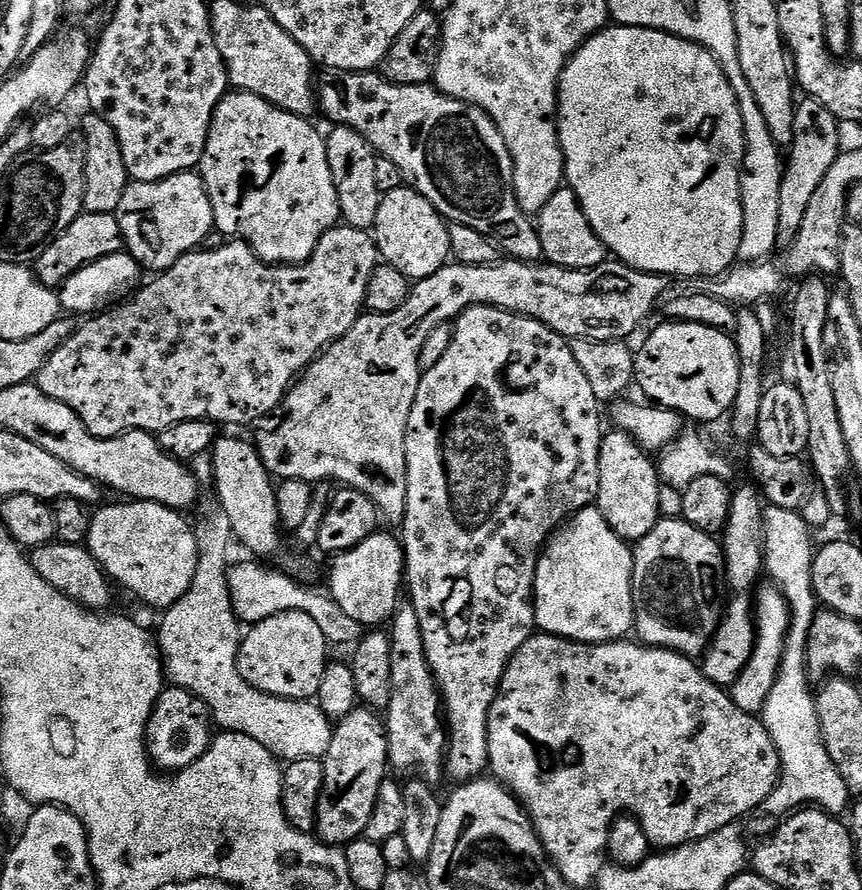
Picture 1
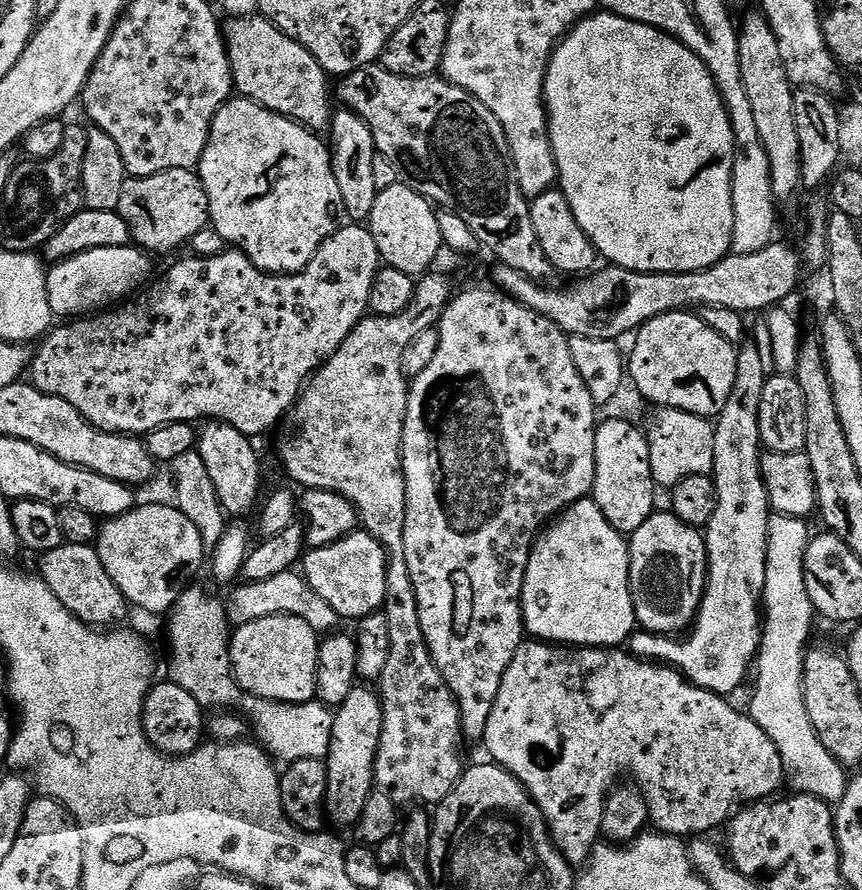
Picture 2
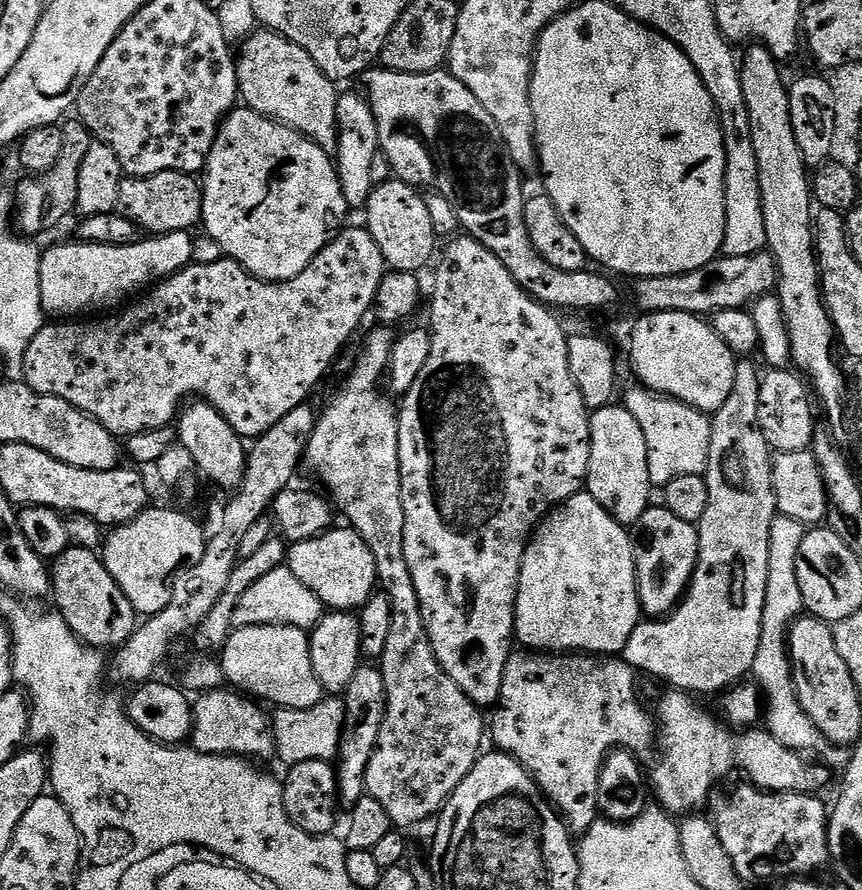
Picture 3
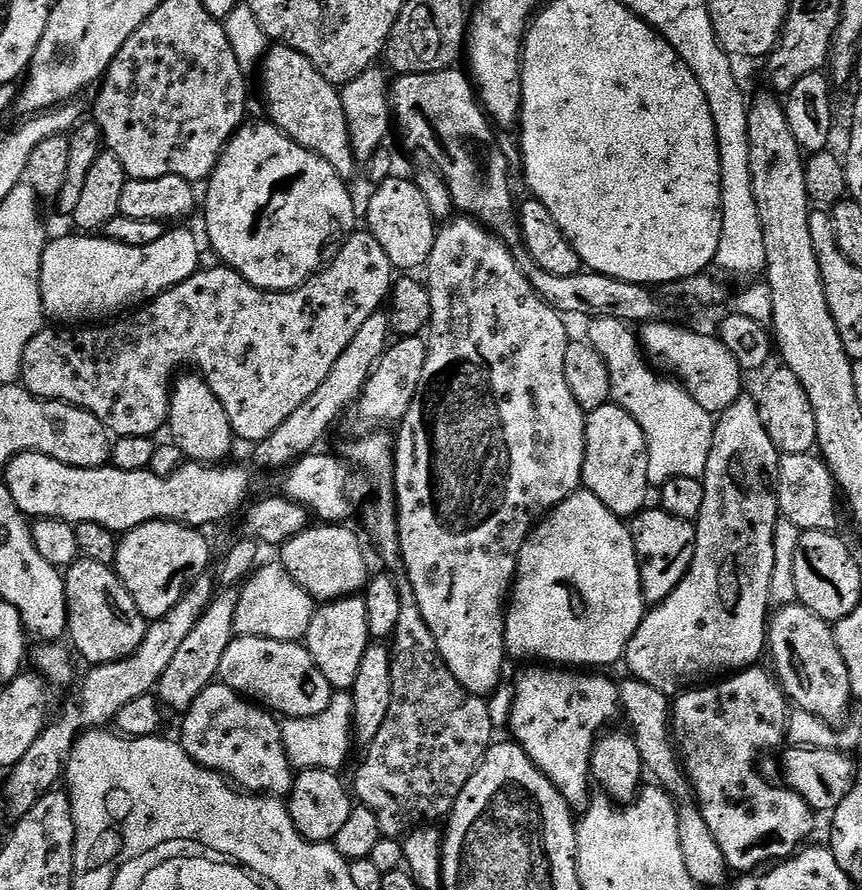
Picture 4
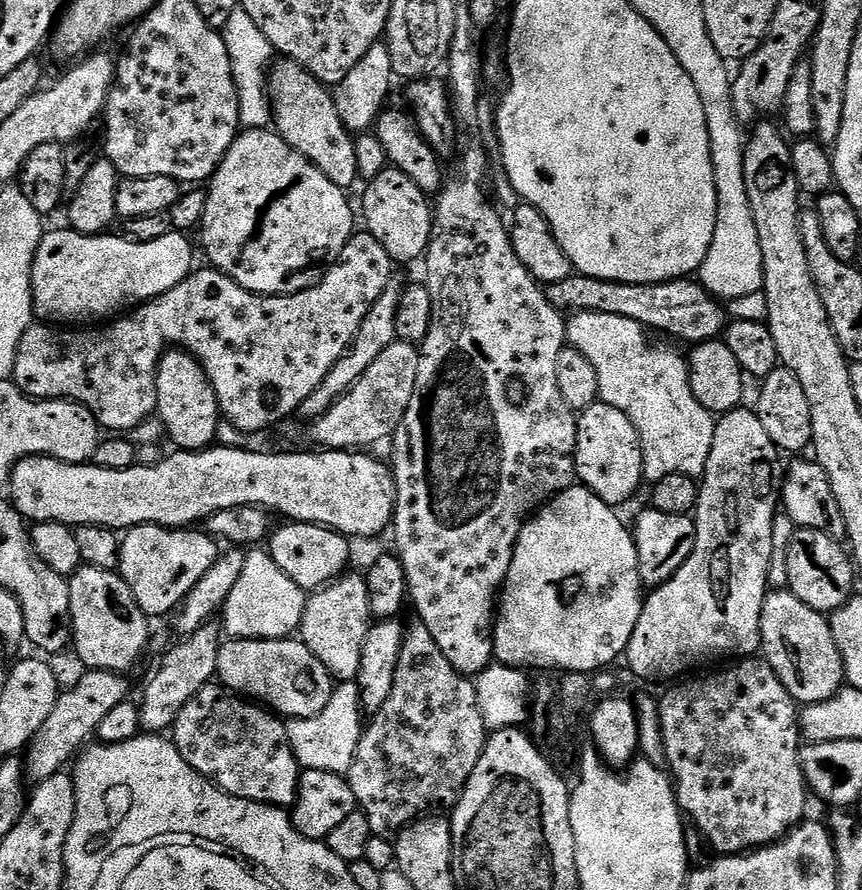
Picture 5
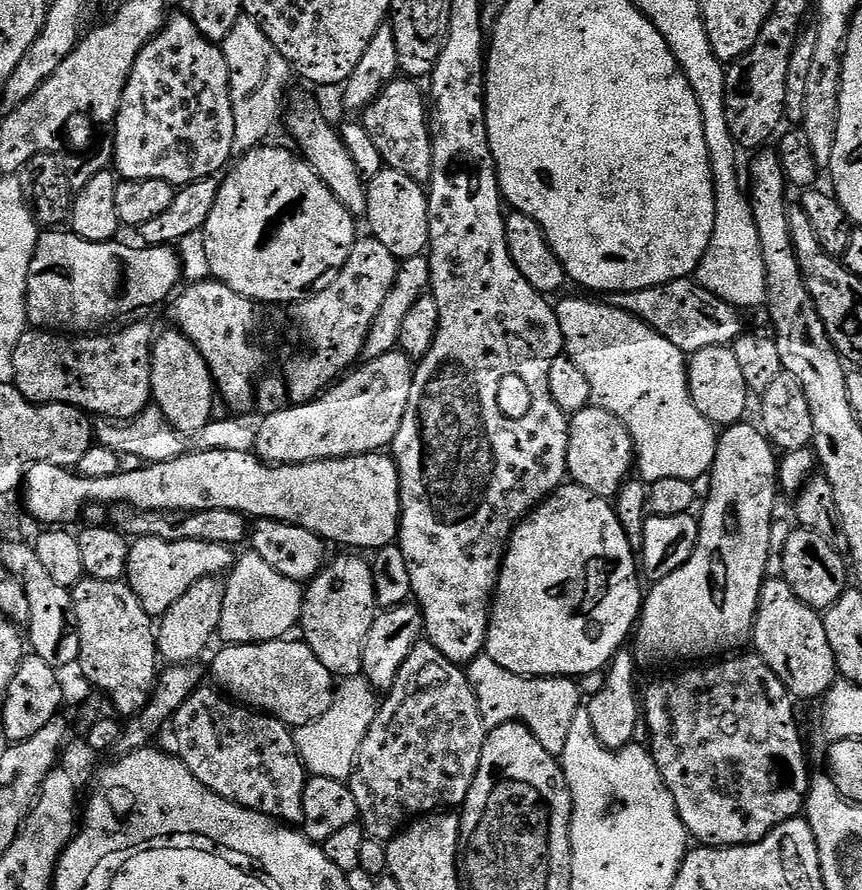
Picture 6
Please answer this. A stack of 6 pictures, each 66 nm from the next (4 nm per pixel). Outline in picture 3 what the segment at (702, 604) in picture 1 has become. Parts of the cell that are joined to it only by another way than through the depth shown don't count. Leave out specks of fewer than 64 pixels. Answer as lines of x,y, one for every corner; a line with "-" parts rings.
649,506
634,526
634,551
641,613
648,618
667,617
684,599
695,574
700,553
697,525
682,522
668,508

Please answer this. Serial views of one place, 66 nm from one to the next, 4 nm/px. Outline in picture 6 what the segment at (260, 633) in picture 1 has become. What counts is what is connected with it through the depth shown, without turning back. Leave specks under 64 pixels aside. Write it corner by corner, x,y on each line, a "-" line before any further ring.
292,639
262,644
229,643
213,658
212,672
216,675
215,683
231,699
298,729
326,714
334,695
334,677
314,658
307,644

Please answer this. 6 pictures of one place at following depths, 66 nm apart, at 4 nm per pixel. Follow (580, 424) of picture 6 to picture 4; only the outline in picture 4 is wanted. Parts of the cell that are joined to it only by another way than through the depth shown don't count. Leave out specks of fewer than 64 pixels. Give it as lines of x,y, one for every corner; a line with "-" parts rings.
611,402
598,406
598,410
587,413
586,416
586,458
584,459
583,487
606,510
621,518
635,518
645,511
644,501
646,492
650,489
648,482
648,447
646,446
646,434
642,434
642,426
626,414
618,405

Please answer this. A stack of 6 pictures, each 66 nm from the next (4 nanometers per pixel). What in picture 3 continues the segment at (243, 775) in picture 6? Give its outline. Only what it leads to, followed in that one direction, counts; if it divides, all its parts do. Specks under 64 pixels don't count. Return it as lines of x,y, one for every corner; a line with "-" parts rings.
224,686
203,693
194,704
191,747
202,754
242,756
253,762
273,759
276,756
276,735
272,729
272,716
263,710
255,699

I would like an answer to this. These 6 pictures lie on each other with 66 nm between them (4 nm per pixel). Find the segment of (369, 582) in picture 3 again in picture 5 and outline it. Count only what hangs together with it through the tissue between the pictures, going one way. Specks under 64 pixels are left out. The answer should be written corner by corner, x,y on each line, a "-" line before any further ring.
288,522
285,528
273,531
267,541
266,548
270,560
277,564
278,569
308,594
328,587
333,581
345,575
348,559
352,556
349,537
317,524
298,524

